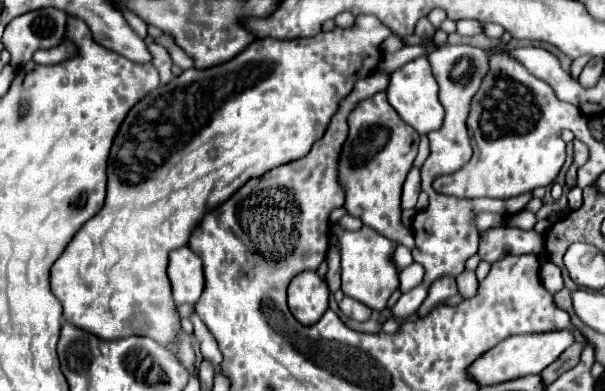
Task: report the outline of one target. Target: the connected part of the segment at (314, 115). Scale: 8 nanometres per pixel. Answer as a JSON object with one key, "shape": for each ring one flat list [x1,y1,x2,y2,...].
{"shape":[[356,16,356,22,350,28,334,28,332,32,320,32,316,36,310,38,294,38,294,40,278,40,278,38,260,38,256,42,252,42,242,54,238,54,234,60,222,64,222,66,214,66,208,70,184,70,178,78,174,78,170,84,156,88,154,92,150,92,146,98,142,98,126,116,126,120,122,122,114,146,110,150,110,160,108,160,108,194,106,194,106,202,104,208,90,220,86,222,78,234,68,242,68,246,64,248,64,252,60,254,60,258,54,262,52,270,50,270,50,290,52,294,60,300,62,308,64,308,64,320,84,332,90,332,94,336,98,336,100,340,120,340,126,336,150,336,152,340,156,340,158,344,170,348,174,354,178,354,182,366,186,366,188,372,192,372,194,362,196,362,196,352,192,348,190,336,182,330,180,326,180,314,178,314,178,306,172,298,172,290,170,290,170,280,166,274,166,266,168,266,168,254,176,248,182,248,188,244,190,232,194,228,194,224,198,224,202,220,202,216,206,212,210,212,214,206,222,204,224,200,228,200,238,188,242,188,250,178,254,176,262,176,264,172,282,166,286,162,298,160,300,156,306,156,312,148,312,144,316,140,320,140,334,116,334,112,338,110,338,104,348,96,348,92,352,92,354,84,358,78,370,76,380,60,382,60,382,50,380,44,392,34,376,16]]}

